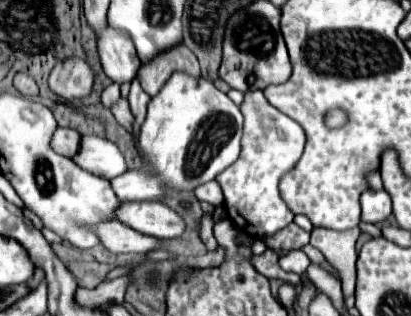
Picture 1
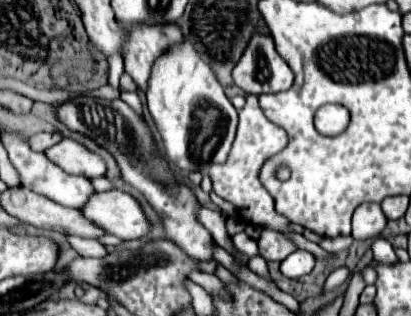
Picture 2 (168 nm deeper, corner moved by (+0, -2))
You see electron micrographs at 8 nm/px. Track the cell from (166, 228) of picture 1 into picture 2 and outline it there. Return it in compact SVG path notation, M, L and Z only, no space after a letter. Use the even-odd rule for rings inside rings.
M109 190L91 196L81 212L109 234L123 240L139 240L151 232L151 222L141 204L123 190Z

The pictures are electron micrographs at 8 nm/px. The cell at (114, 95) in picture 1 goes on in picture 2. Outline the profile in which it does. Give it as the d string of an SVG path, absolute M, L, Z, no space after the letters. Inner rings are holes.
M111 56L109 58L109 84L111 84L111 88L119 88L121 74L123 74L123 60L121 60L121 56Z

